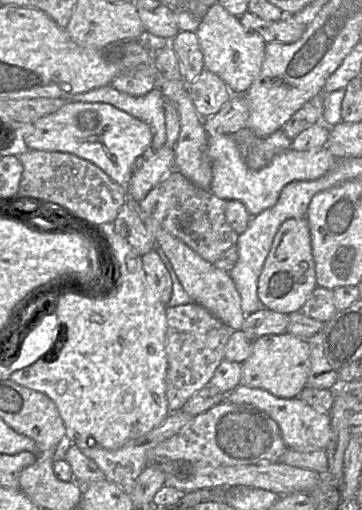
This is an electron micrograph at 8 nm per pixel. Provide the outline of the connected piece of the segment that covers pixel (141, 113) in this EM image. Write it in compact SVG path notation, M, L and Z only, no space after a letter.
M104 85L91 89L86 92L77 93L68 97L59 97L69 100L70 102L103 102L109 103L114 107L127 112L128 114L147 123L153 134L152 149L158 150L166 143L166 120L165 120L165 101L163 93L155 88L143 96L132 96L127 93L121 92L114 88L112 85Z

